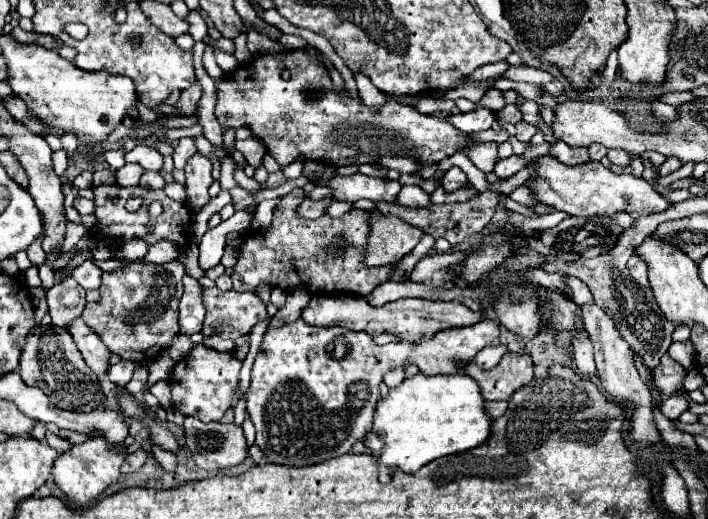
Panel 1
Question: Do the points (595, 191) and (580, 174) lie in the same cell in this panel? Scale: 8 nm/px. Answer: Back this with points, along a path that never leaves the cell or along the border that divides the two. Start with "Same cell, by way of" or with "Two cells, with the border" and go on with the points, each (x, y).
Same cell, by way of (580, 187)

